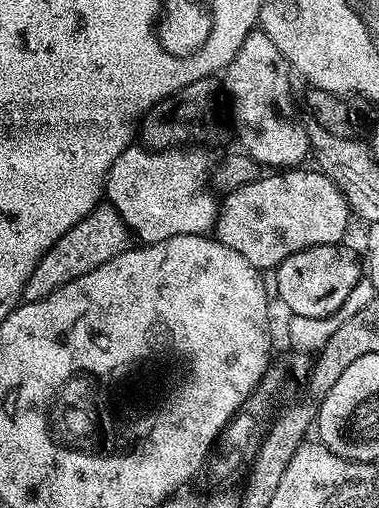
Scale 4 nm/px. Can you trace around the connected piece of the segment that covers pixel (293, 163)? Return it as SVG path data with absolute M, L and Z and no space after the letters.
M259 28L251 30L246 40L242 40L242 48L238 48L234 60L222 72L223 89L225 86L232 97L232 122L240 137L239 149L264 168L296 168L310 154L304 122L296 119L288 95L292 90L288 74L290 67L282 52L278 52L278 44Z

